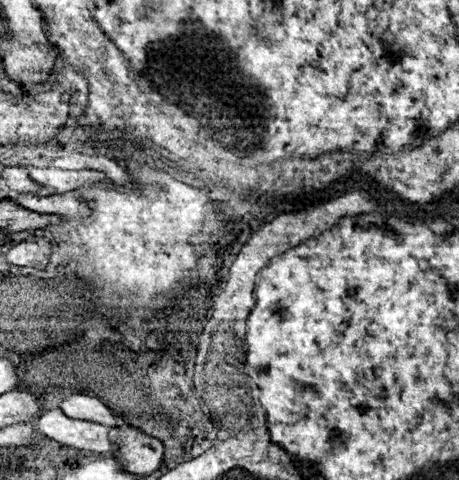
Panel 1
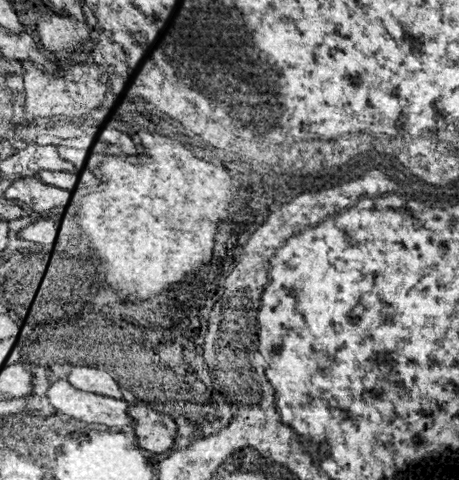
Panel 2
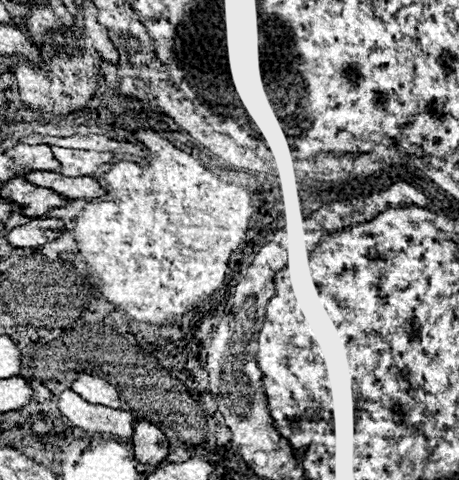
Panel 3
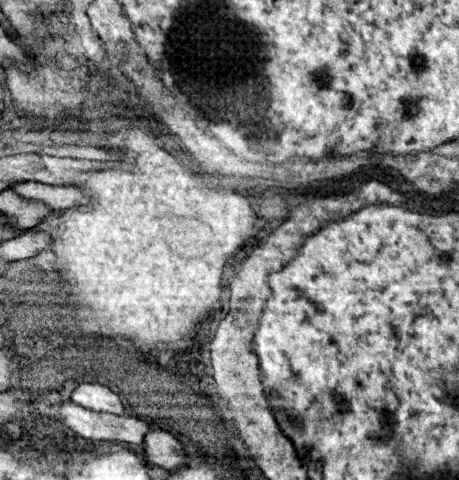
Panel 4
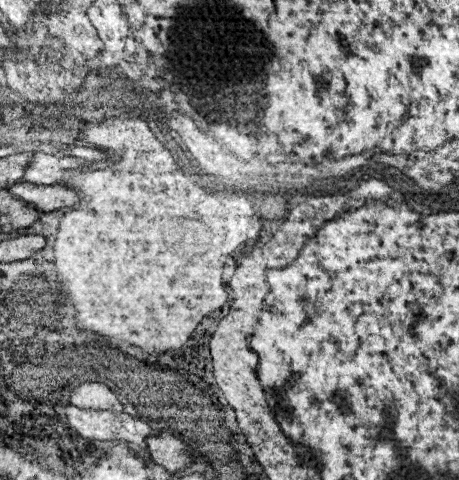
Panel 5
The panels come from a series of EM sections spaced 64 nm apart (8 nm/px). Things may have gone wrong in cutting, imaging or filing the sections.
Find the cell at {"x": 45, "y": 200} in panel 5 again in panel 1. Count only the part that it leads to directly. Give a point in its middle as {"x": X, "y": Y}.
{"x": 71, "y": 205}

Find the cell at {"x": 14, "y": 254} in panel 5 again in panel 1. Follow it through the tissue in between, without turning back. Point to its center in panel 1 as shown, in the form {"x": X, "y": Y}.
{"x": 35, "y": 254}

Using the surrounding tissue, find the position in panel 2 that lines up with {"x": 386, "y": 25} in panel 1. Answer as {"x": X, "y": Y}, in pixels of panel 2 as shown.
{"x": 405, "y": 7}

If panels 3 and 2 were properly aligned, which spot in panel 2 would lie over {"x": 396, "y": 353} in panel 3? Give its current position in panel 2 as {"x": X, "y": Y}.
{"x": 376, "y": 339}

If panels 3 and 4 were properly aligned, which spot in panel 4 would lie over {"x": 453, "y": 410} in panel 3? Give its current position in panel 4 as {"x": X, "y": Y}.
{"x": 439, "y": 408}

